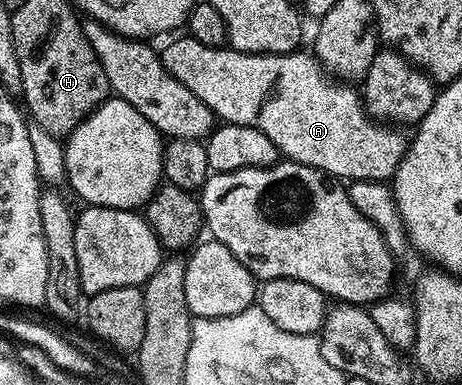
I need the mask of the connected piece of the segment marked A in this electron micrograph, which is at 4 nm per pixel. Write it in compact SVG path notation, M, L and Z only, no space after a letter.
M182 36L176 42L168 44L164 50L161 50L161 61L164 68L172 74L177 80L181 80L181 84L185 84L185 88L189 88L189 92L193 92L193 96L197 96L197 100L201 100L208 108L215 113L216 119L222 120L224 123L232 122L233 124L245 124L249 128L257 128L257 132L265 132L265 136L269 136L269 140L273 140L273 144L277 144L280 155L284 159L292 162L300 162L306 166L317 168L321 172L330 174L336 180L350 180L351 182L387 182L394 179L397 168L401 164L401 160L407 154L409 145L408 135L403 135L402 129L396 128L391 124L384 124L371 117L367 112L366 106L363 105L363 99L360 91L355 90L354 85L348 84L343 80L333 80L332 75L324 70L323 66L316 60L314 53L308 52L306 49L300 48L292 54L246 54L240 50L233 50L227 46L210 46L209 44L201 44L201 40L193 40L190 36Z

